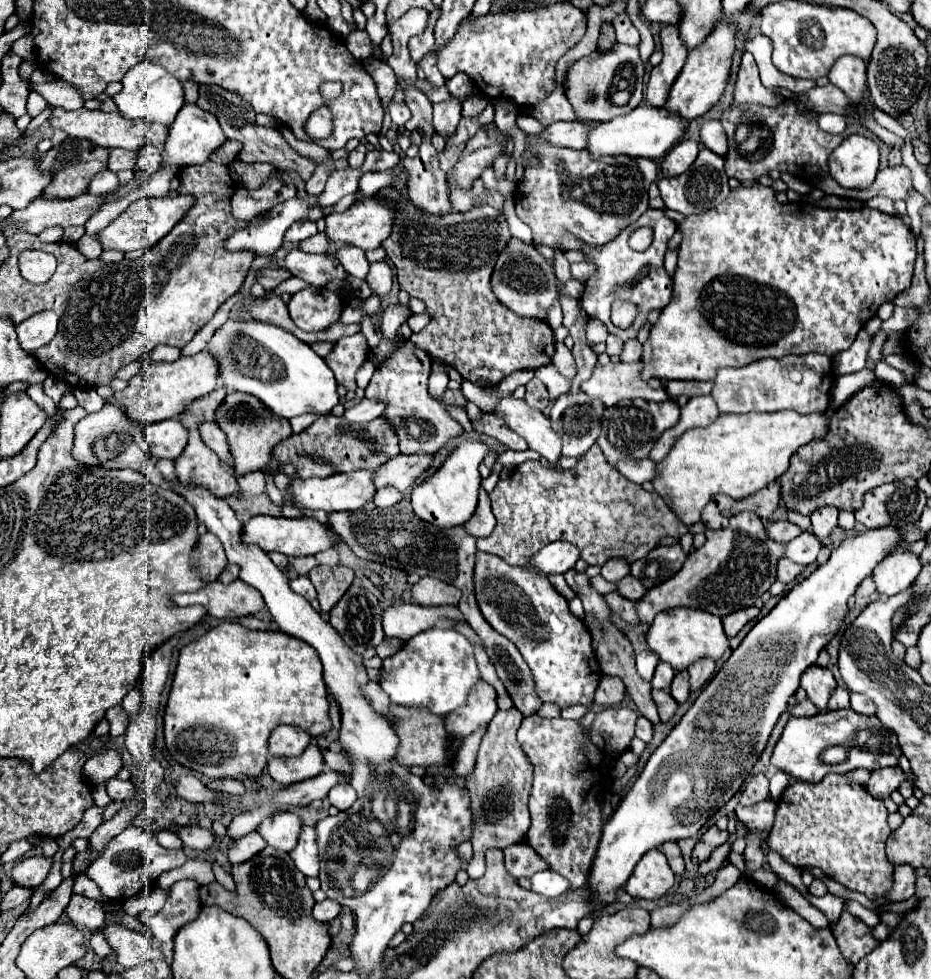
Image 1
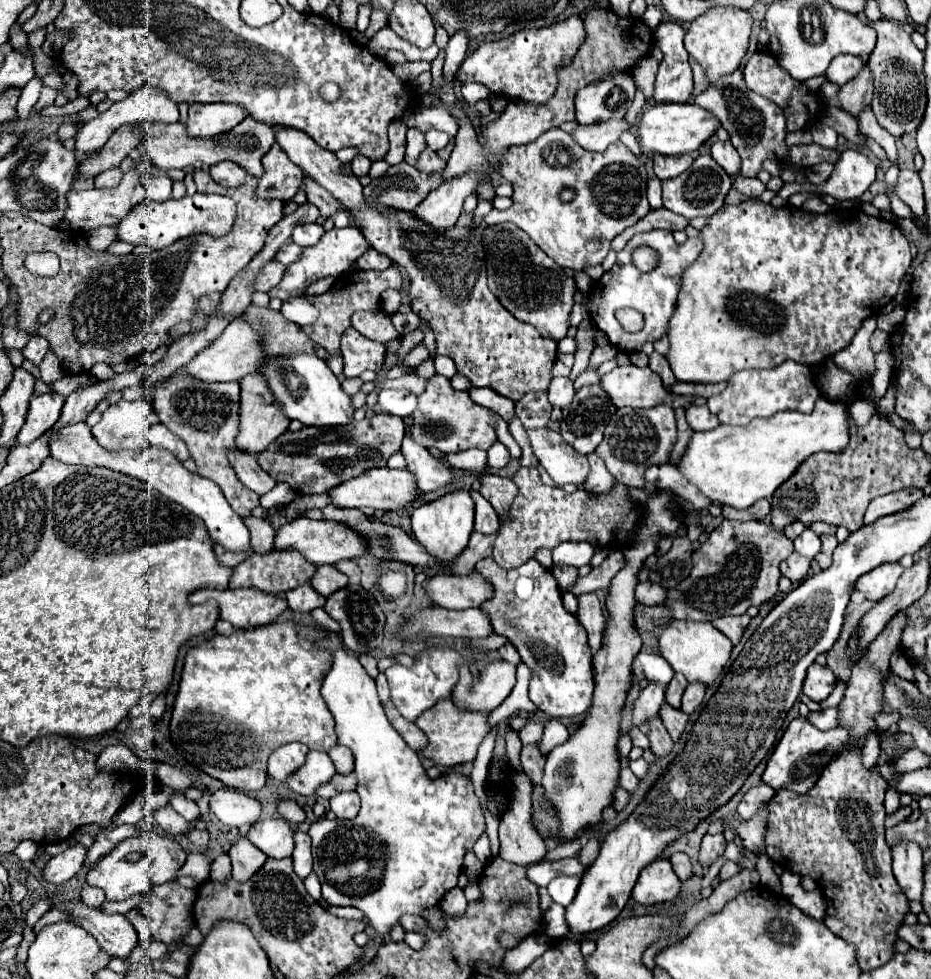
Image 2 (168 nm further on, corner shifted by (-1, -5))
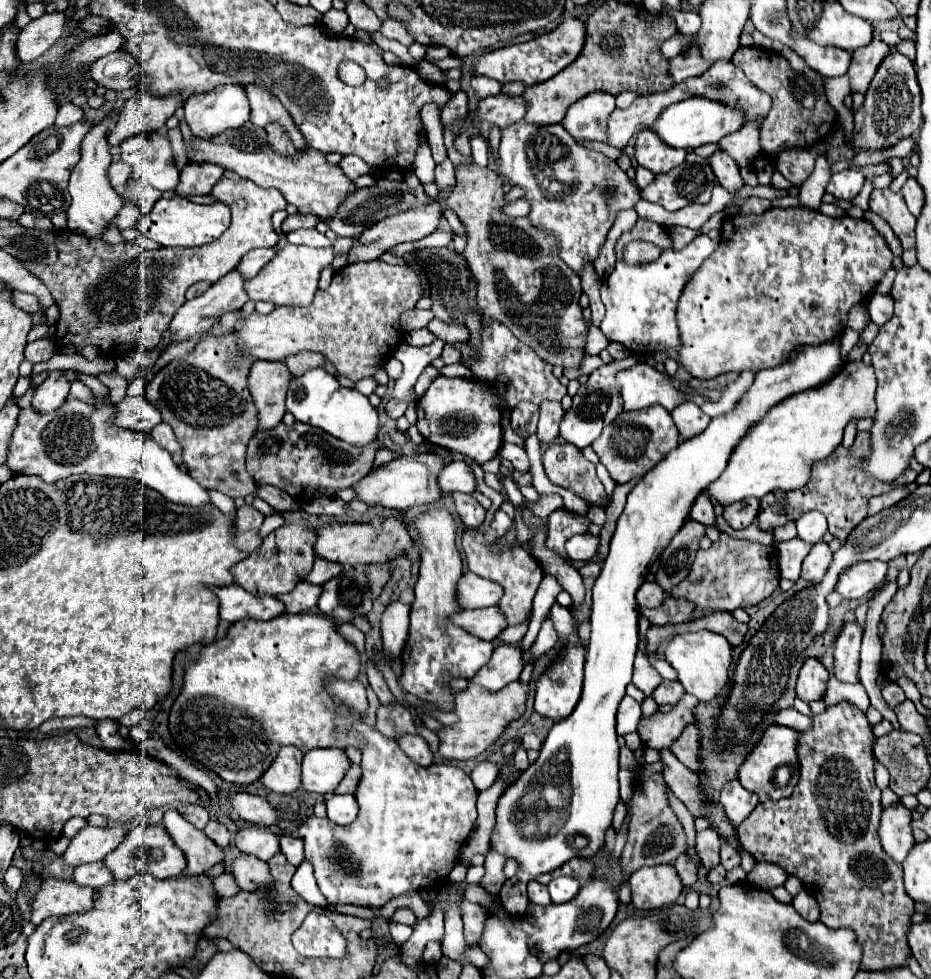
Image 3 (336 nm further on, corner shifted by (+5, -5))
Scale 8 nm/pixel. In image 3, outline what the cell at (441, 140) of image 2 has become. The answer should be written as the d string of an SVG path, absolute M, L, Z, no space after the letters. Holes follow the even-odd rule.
M428 143L420 145L418 155L416 155L416 159L414 159L414 173L416 173L416 177L420 179L422 185L434 181L434 167L436 167L436 163L434 163L434 159L432 159L430 145L428 145Z

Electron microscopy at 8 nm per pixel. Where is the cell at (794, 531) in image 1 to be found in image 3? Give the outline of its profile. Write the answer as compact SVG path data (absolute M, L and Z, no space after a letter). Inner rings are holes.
M790 521L790 523L782 525L782 527L776 527L774 529L774 537L778 541L790 541L790 539L794 539L796 537L796 525Z

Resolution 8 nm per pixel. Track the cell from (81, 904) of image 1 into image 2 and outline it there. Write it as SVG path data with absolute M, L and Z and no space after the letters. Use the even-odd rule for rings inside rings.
M90 885L82 887L82 903L84 905L88 905L88 907L100 907L104 899L106 897L104 897L102 889L96 889L96 887L90 887Z

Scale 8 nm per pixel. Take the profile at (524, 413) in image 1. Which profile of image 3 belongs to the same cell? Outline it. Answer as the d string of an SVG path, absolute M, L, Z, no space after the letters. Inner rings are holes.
M552 443L550 451L544 451L542 455L542 465L552 483L570 489L588 505L606 507L606 491L596 477L594 463L584 459L578 447L568 443Z

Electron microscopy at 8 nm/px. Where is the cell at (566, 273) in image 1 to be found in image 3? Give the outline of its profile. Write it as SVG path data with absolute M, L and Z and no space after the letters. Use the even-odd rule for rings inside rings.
M626 359L626 361L616 361L616 363L608 363L596 371L592 371L588 375L588 381L598 381L598 383L588 383L584 387L578 389L578 393L574 395L572 399L572 409L564 415L562 423L560 423L560 437L566 439L568 443L576 445L578 449L584 449L588 447L594 439L600 437L602 429L610 423L612 417L618 417L618 409L614 407L614 411L610 413L610 403L620 403L620 413L622 413L622 397L620 397L620 387L616 383L616 373L622 369L622 367L630 367L634 361L632 359Z

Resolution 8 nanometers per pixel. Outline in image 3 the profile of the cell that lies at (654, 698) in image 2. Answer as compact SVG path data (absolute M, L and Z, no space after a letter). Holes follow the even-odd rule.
M624 697L618 705L618 713L616 713L616 733L618 735L628 735L634 733L638 727L638 721L642 717L640 711L640 703L636 703L632 697Z

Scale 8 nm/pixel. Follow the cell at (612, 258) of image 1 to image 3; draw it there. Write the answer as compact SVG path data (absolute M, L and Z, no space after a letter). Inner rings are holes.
M640 217L636 225L621 235L616 243L616 269L604 279L600 287L602 303L606 305L606 317L600 329L610 341L622 343L624 347L632 349L636 355L648 355L654 351L668 351L680 347L680 331L676 325L678 297L682 295L684 285L692 279L692 275L702 265L702 261L718 247L718 243L712 241L708 235L698 235L684 249L674 251L669 236L662 225ZM640 231L642 235L638 237ZM635 239L653 243L662 251L654 263L640 265L640 271L632 271L632 265L628 265L623 259L625 246Z

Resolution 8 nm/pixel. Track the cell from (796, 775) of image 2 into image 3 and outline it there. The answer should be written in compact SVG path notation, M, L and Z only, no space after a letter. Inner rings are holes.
M770 725L764 731L758 745L744 757L744 763L738 769L740 785L744 789L748 789L750 793L756 793L756 795L772 799L772 801L792 795L792 791L798 783L798 775L800 775L800 769L796 765L796 739L798 739L798 731L794 731L790 727L782 727L782 725ZM782 767L788 769L786 781L778 781L778 771Z

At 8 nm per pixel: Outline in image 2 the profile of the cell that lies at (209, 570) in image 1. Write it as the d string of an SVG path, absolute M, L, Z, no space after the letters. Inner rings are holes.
M214 545L214 553L216 553L218 563L224 567L236 567L238 563L242 563L246 559L246 555L234 555L234 553L222 551L222 547L218 547L218 545Z

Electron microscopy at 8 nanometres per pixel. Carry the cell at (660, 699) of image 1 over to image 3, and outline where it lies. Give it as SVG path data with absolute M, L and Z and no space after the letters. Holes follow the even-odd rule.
M688 725L684 733L672 743L670 751L684 763L690 771L700 773L700 731L696 725Z

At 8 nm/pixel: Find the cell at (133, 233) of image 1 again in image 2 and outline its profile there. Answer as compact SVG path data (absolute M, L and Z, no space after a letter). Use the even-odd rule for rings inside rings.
M196 193L192 197L166 199L166 201L142 199L142 203L138 203L138 207L132 207L130 213L116 225L116 229L118 229L118 241L162 249L182 237L190 237L196 233L224 235L226 231L230 231L234 217L236 217L236 207L230 197Z

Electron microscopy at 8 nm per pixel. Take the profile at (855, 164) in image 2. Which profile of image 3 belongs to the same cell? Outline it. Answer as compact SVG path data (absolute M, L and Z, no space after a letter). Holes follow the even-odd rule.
M846 169L846 171L832 175L832 179L826 187L826 193L834 195L836 199L842 199L842 201L852 201L860 193L862 185L864 185L864 175L860 171Z

